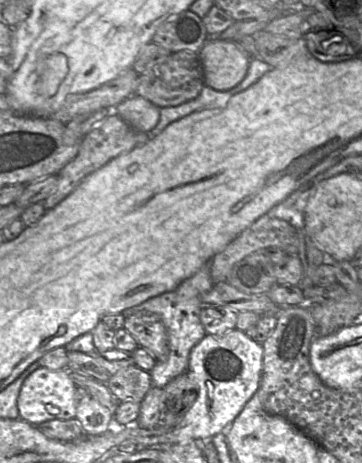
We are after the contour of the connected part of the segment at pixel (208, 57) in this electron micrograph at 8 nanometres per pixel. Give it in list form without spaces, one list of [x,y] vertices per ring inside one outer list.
[[[209,37],[198,52],[205,85],[218,90],[229,90],[246,76],[251,57],[237,43]]]

